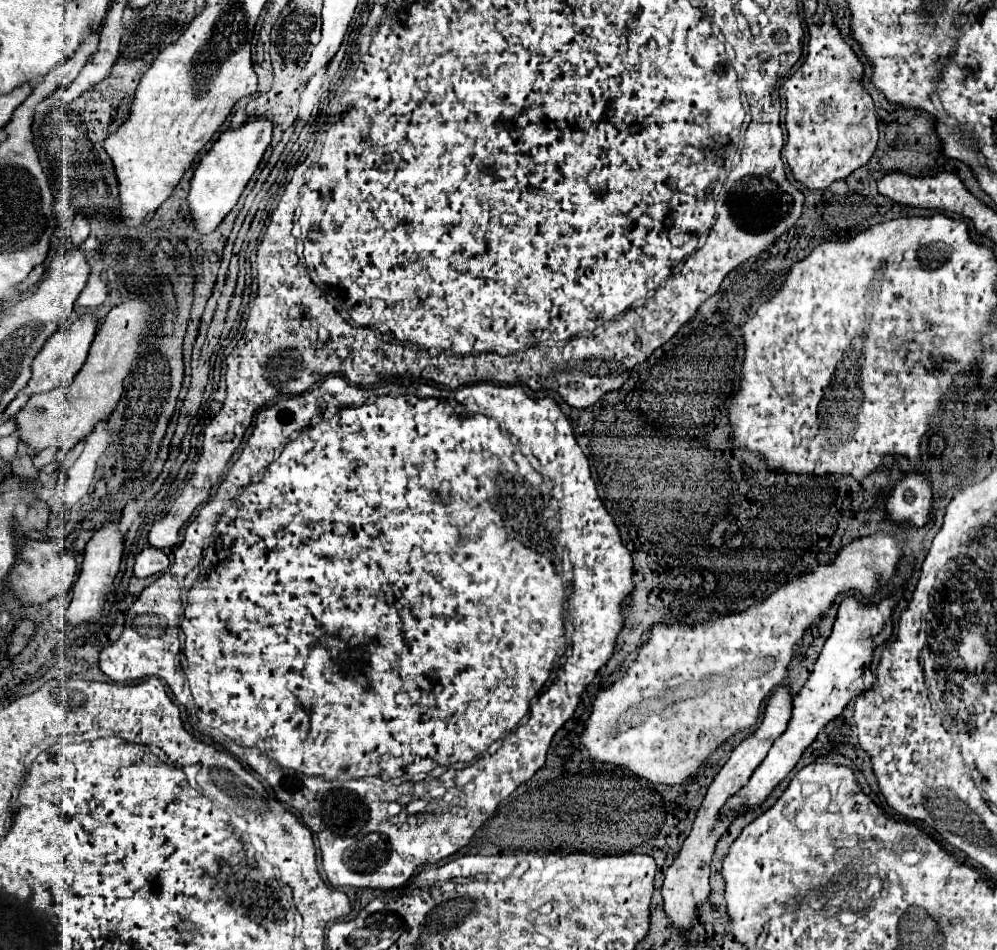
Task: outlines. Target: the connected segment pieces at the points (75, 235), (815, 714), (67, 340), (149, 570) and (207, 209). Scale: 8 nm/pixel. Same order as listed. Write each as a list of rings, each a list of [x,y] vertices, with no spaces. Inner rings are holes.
[[[78,214],[73,222],[73,226],[70,232],[70,241],[74,245],[80,245],[84,239],[88,237],[90,233],[90,226],[86,217],[83,217],[82,214]],[[81,215],[81,216],[79,216]],[[86,220],[86,222],[83,221]]]
[[[848,597],[840,603],[832,635],[824,643],[824,649],[816,661],[816,667],[814,667],[808,683],[794,699],[788,729],[774,741],[770,753],[758,765],[758,769],[752,773],[750,781],[736,795],[732,795],[726,801],[726,805],[722,809],[722,817],[736,819],[738,815],[744,815],[744,811],[758,807],[778,787],[778,783],[784,781],[792,773],[792,769],[800,761],[802,753],[812,745],[812,741],[816,739],[820,729],[824,729],[824,725],[828,725],[832,719],[836,719],[842,713],[842,709],[848,705],[850,699],[872,689],[872,685],[876,681],[876,677],[870,669],[872,655],[874,655],[874,649],[878,645],[882,645],[892,635],[890,613],[892,613],[894,605],[896,605],[896,599],[884,599],[878,605],[864,607],[852,597]]]
[[[84,313],[82,317],[78,317],[68,329],[64,329],[62,333],[54,333],[46,345],[42,347],[42,351],[36,355],[36,361],[32,361],[32,379],[26,385],[26,393],[34,395],[34,393],[42,393],[42,391],[50,391],[58,385],[68,385],[72,381],[72,377],[80,371],[80,367],[86,361],[88,349],[96,337],[98,331],[98,321],[96,315],[92,313]]]
[[[148,547],[148,549],[142,549],[136,555],[134,575],[136,577],[150,577],[150,575],[166,571],[168,565],[170,565],[170,559],[168,559],[168,555],[164,551],[160,551],[156,547]]]
[[[250,117],[240,127],[224,129],[218,141],[212,145],[212,149],[202,157],[190,181],[190,193],[188,193],[188,207],[192,217],[196,219],[196,229],[200,233],[214,231],[218,223],[238,203],[244,187],[248,185],[254,171],[258,169],[258,163],[266,147],[270,145],[272,127],[274,123],[270,117]]]

